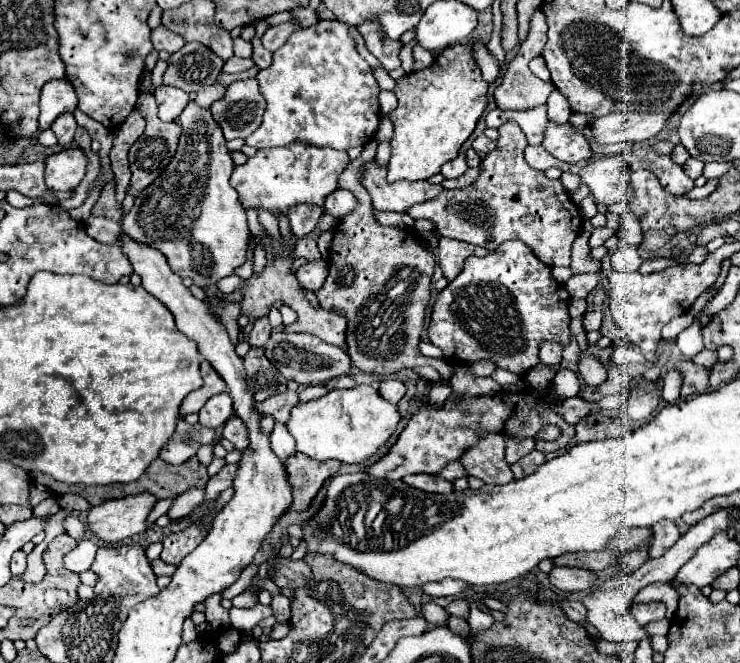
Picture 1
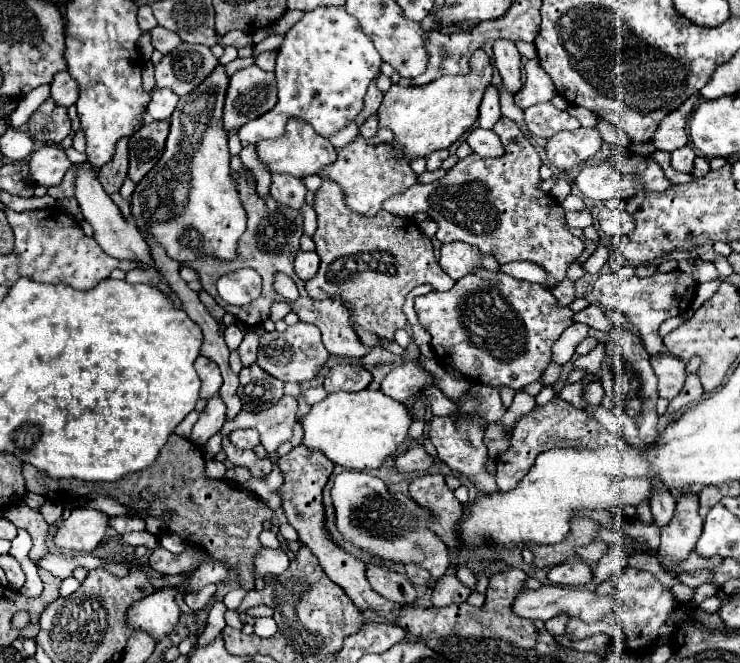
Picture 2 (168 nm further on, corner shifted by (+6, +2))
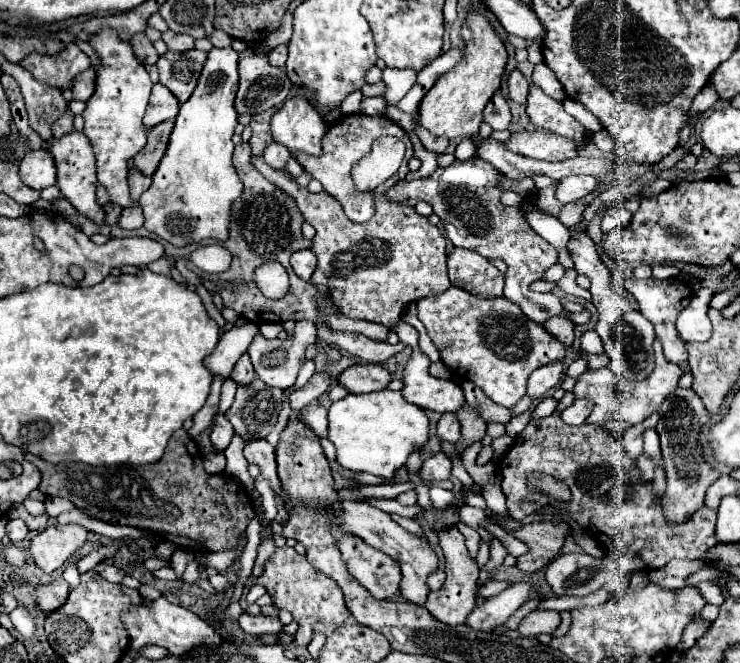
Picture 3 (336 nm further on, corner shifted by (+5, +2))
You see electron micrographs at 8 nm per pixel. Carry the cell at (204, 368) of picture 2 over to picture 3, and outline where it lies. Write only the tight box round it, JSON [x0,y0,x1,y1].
[206,322,258,378]

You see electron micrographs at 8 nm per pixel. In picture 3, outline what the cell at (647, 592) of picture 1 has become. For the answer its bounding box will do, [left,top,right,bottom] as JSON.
[698,582,724,606]

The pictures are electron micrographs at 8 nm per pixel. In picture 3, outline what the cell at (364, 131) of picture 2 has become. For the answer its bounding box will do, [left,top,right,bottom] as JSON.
[361,97,386,116]

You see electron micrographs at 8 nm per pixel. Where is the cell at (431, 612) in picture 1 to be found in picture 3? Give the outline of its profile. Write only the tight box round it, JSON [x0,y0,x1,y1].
[336,534,400,600]

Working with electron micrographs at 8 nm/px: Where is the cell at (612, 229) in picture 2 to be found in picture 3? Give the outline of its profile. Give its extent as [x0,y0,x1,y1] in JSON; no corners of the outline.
[602,204,630,234]

